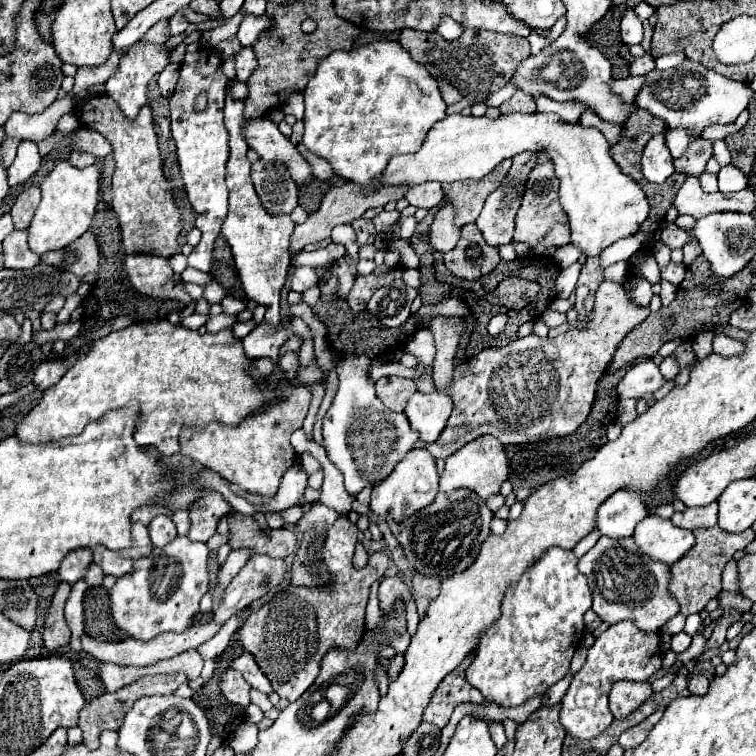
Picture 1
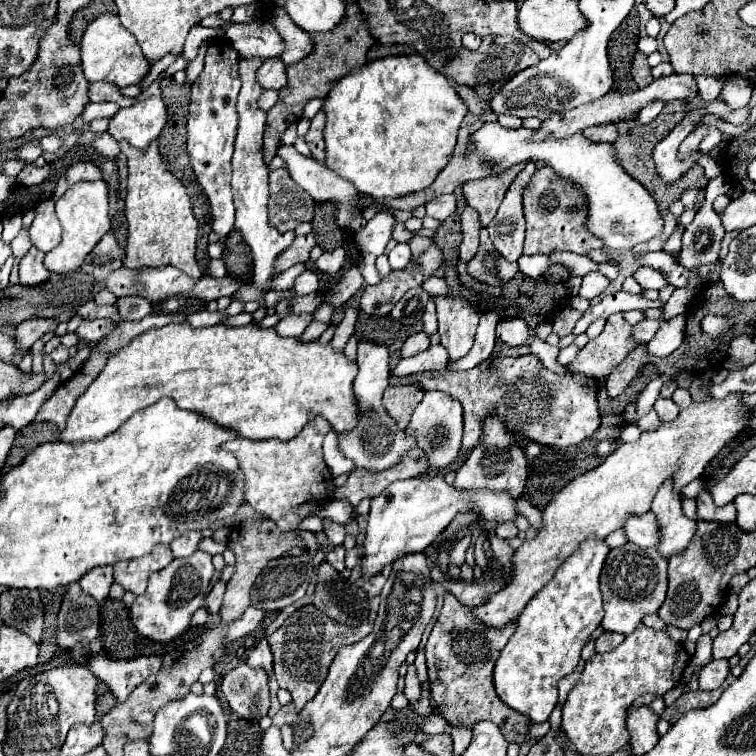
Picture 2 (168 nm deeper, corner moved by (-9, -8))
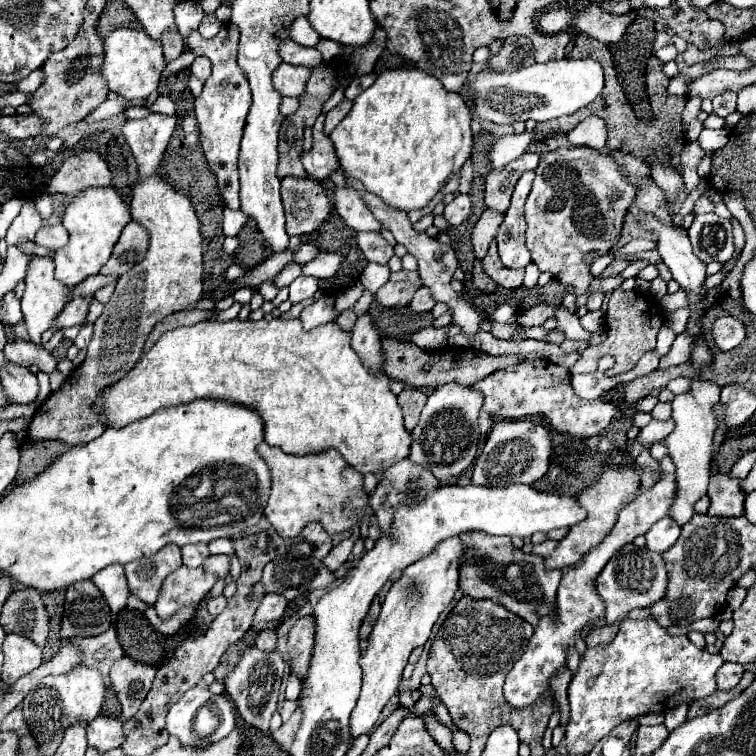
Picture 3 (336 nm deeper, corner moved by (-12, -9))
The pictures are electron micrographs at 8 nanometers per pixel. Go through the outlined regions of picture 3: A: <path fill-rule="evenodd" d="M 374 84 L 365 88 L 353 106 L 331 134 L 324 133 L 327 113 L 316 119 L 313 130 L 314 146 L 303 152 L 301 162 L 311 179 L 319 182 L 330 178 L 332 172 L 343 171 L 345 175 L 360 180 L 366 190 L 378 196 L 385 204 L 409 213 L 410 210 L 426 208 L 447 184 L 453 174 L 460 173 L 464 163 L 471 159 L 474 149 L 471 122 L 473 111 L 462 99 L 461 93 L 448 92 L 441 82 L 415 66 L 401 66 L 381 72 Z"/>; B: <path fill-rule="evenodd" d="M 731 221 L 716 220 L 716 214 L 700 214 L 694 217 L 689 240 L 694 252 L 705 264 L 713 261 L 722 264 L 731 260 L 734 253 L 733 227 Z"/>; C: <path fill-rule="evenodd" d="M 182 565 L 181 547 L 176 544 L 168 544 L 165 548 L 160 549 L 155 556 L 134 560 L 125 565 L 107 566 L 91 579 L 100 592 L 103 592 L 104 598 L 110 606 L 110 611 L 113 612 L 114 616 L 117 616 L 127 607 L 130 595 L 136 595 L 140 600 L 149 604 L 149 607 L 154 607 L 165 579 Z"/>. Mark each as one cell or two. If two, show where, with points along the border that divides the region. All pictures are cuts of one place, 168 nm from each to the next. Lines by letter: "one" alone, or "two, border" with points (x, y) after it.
A: two, border (329, 134), (335, 152), (341, 170)
B: one
C: two, border (123, 565), (126, 583), (131, 594)

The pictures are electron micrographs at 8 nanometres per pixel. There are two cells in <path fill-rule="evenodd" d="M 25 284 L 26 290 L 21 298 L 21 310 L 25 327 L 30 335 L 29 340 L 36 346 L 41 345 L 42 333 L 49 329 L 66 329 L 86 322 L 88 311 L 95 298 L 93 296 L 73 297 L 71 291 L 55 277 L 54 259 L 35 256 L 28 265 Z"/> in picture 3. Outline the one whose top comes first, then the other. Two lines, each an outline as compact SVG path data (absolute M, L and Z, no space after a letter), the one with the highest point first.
M35 256L35 259L32 259L27 268L25 284L26 290L21 298L23 321L30 335L29 340L36 346L40 346L42 333L54 328L56 318L60 315L60 312L64 311L65 306L71 302L73 295L55 277L55 262L50 257Z
M75 296L71 302L65 306L64 311L56 318L53 325L54 329L66 329L69 326L82 325L87 320L93 296Z

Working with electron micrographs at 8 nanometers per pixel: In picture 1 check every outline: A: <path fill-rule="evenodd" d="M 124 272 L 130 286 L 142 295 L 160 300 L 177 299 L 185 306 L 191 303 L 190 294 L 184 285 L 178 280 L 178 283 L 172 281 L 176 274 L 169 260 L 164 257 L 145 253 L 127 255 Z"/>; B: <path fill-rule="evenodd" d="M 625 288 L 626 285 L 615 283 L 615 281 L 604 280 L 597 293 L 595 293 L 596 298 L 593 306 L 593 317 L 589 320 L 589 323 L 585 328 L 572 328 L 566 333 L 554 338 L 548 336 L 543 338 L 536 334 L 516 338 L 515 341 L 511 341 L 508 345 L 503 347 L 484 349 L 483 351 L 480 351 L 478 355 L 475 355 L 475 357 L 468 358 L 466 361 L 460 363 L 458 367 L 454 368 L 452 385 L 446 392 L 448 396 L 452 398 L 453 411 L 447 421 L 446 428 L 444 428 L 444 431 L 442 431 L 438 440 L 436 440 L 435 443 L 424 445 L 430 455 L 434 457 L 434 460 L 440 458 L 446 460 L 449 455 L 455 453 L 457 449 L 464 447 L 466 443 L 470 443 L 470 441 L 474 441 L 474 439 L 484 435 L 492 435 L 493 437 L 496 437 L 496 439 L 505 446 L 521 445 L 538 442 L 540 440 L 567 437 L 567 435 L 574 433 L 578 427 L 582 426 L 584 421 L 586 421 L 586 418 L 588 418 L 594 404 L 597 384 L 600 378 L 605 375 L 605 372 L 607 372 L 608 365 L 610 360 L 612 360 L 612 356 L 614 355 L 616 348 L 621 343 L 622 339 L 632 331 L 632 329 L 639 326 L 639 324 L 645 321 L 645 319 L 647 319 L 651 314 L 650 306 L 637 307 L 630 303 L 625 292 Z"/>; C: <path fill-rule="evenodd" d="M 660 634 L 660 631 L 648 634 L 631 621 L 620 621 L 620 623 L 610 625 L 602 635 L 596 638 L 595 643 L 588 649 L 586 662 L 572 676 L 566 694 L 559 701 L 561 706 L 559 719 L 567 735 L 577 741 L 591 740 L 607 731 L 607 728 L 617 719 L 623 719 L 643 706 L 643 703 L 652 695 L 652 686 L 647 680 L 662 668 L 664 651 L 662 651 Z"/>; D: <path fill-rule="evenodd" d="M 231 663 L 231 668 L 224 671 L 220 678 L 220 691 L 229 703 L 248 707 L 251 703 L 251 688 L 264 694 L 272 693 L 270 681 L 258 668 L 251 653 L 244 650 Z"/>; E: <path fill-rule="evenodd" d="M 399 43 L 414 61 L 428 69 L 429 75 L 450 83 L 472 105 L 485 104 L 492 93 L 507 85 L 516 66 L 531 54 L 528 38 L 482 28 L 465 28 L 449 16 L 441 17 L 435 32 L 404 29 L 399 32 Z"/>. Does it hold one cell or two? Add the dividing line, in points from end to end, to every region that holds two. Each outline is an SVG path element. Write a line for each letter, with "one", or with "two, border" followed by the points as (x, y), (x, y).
A: one
B: one
C: two, border (646, 681), (618, 680), (611, 687), (608, 694), (608, 707), (616, 720)
D: two, border (231, 668), (233, 667), (237, 670), (251, 687)
E: two, border (465, 28), (459, 37), (454, 40), (446, 40), (435, 32)

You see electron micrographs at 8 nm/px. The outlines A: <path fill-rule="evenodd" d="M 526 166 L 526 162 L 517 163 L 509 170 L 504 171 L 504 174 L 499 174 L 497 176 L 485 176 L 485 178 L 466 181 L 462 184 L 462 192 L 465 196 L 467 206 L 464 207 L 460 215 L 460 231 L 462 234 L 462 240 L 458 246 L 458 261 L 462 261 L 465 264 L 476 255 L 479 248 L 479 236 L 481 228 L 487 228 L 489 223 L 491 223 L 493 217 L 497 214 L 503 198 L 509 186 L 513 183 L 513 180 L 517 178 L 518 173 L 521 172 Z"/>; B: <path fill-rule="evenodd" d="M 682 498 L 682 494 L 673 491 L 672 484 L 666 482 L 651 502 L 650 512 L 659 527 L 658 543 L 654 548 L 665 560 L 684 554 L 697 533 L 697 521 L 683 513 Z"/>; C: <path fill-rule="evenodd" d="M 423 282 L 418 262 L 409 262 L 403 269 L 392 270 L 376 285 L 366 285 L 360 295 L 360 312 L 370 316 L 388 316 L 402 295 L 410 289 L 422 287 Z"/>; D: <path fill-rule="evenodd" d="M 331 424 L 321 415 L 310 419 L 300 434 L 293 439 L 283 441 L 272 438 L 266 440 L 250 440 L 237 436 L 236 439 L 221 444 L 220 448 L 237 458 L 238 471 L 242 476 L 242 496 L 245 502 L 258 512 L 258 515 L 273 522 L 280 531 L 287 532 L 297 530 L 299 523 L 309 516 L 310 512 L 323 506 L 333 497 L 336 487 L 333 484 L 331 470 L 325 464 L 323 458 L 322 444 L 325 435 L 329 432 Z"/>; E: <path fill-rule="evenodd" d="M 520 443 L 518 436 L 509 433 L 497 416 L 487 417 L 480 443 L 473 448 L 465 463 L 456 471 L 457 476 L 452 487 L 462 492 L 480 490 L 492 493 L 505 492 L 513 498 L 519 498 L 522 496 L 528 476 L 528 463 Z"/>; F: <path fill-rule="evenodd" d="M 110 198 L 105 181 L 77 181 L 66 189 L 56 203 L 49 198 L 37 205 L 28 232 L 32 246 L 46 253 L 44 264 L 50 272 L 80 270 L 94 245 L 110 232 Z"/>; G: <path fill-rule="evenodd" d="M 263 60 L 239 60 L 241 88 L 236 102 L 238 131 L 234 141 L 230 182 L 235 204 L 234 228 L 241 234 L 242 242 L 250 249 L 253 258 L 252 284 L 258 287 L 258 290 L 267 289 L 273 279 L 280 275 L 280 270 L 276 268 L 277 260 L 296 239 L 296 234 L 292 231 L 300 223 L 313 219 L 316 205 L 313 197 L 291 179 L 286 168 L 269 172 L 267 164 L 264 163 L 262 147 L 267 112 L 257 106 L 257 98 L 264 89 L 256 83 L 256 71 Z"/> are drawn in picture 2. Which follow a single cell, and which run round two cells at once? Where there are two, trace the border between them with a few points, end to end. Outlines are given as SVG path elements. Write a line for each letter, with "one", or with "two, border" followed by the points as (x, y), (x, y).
A: two, border (467, 206), (469, 205), (478, 214), (482, 227)
B: one
C: one
D: one
E: one
F: two, border (55, 203), (53, 205), (55, 216), (60, 224), (61, 235), (60, 240), (46, 254)
G: two, border (270, 172), (267, 177), (267, 220), (278, 230), (291, 232)

